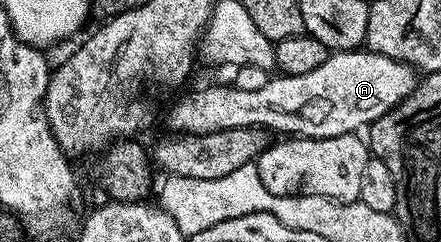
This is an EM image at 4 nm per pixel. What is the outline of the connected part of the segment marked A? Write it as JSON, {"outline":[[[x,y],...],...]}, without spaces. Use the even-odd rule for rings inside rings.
{"outline":[[[364,47],[332,51],[322,67],[314,67],[306,75],[269,76],[266,87],[258,87],[258,91],[242,91],[234,83],[196,89],[173,103],[168,125],[176,135],[263,127],[280,133],[276,135],[337,137],[371,125],[410,96],[417,84],[417,70],[405,61],[395,61]]]}

